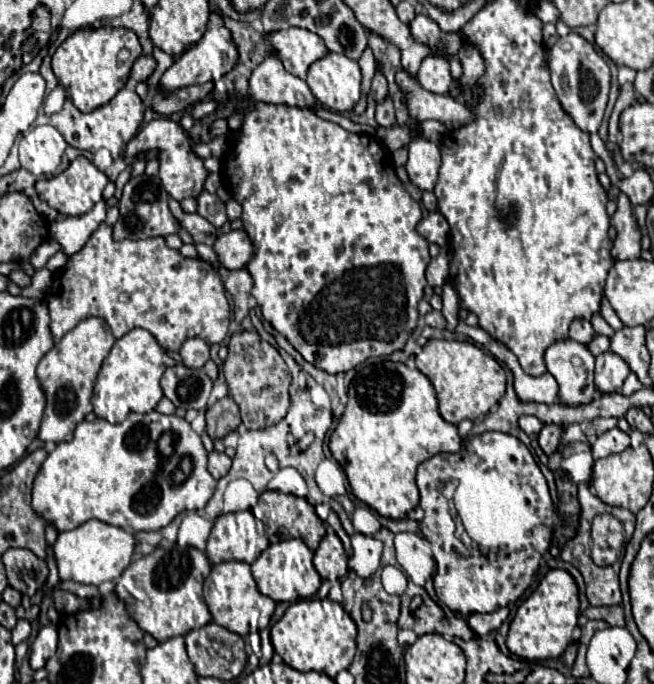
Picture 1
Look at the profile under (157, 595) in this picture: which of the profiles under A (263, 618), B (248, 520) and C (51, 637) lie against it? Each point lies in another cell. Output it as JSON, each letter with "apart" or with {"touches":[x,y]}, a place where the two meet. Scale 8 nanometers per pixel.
{"A":{"touches":[203,594]},"B":{"touches":[207,558]},"C":"apart"}

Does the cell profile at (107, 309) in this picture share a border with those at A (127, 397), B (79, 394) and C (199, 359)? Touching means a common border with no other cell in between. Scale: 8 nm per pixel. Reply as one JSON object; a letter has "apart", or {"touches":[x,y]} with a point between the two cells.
{"A":{"touches":[149,333]},"B":{"touches":[90,317]},"C":{"touches":[194,337]}}

